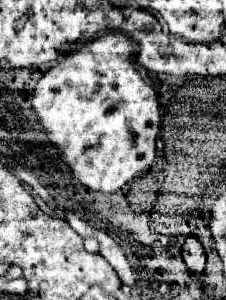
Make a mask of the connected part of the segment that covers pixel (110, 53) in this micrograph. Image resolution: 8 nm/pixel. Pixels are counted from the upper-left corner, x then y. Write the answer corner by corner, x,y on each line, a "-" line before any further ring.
106,33
48,69
36,81
32,91
32,109
42,125
42,131
50,135
50,143
56,145
60,159
68,165
72,177
86,189
114,193
132,181
136,173
154,163
156,135
160,131
160,105
156,91
144,83
140,73
134,69
132,59
136,49
138,45
124,33

